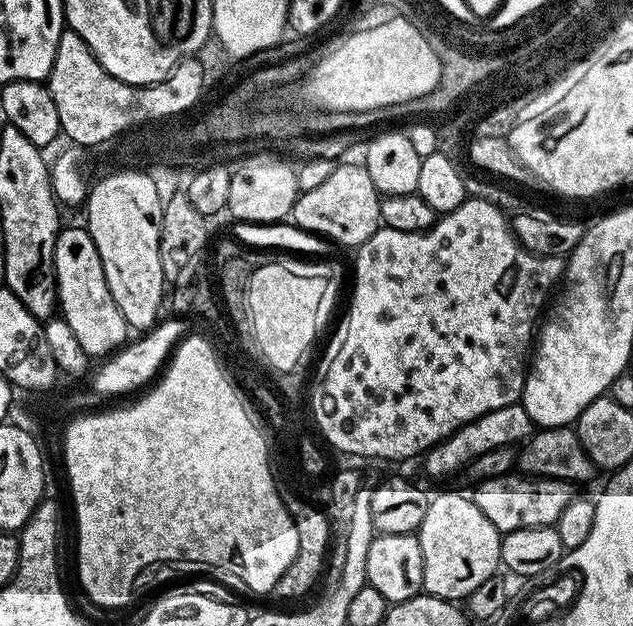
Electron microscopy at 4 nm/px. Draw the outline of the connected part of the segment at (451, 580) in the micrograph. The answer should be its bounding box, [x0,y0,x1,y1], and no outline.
[418,493,501,602]

